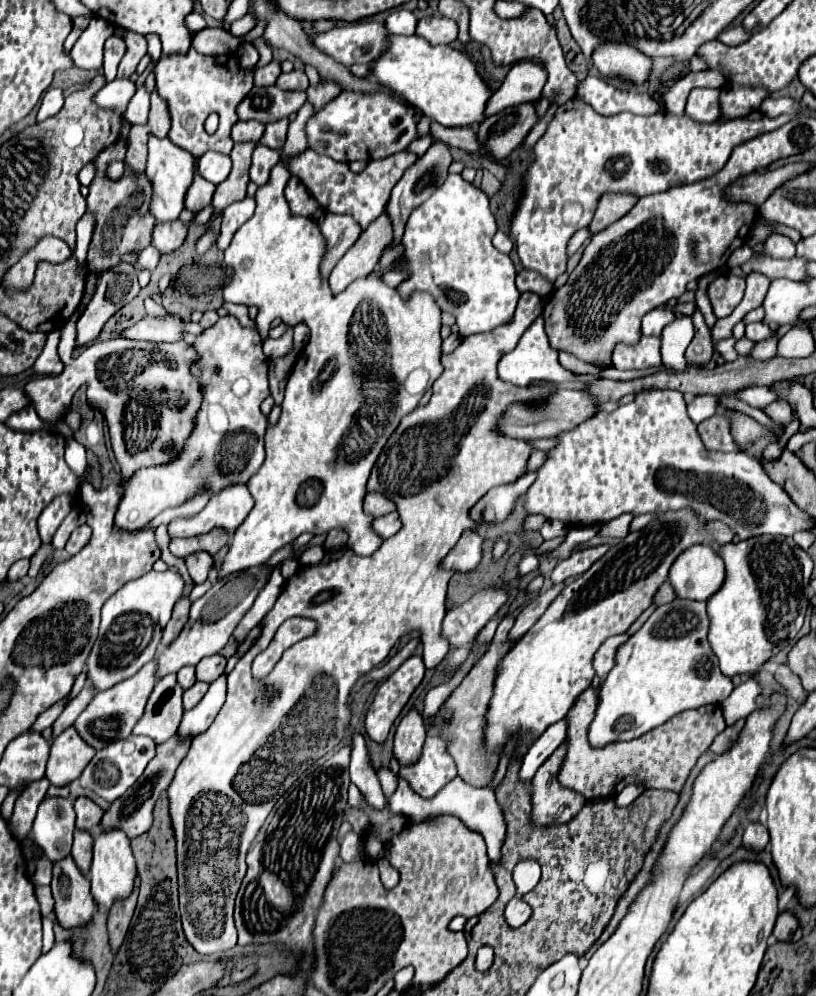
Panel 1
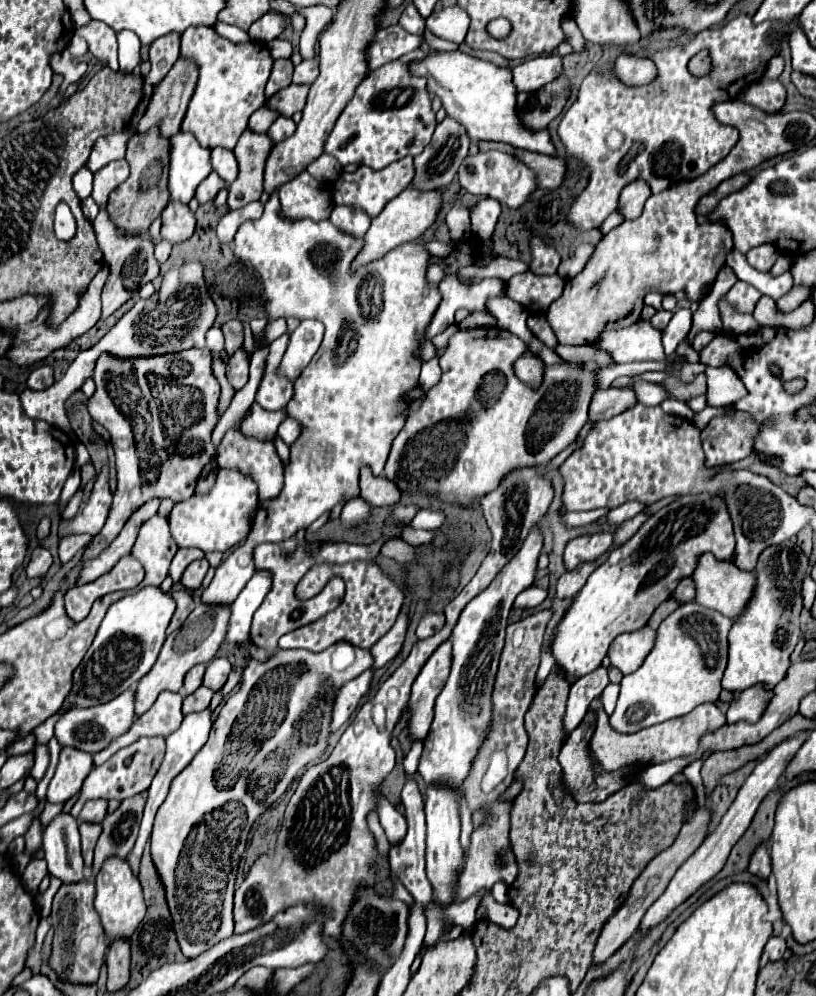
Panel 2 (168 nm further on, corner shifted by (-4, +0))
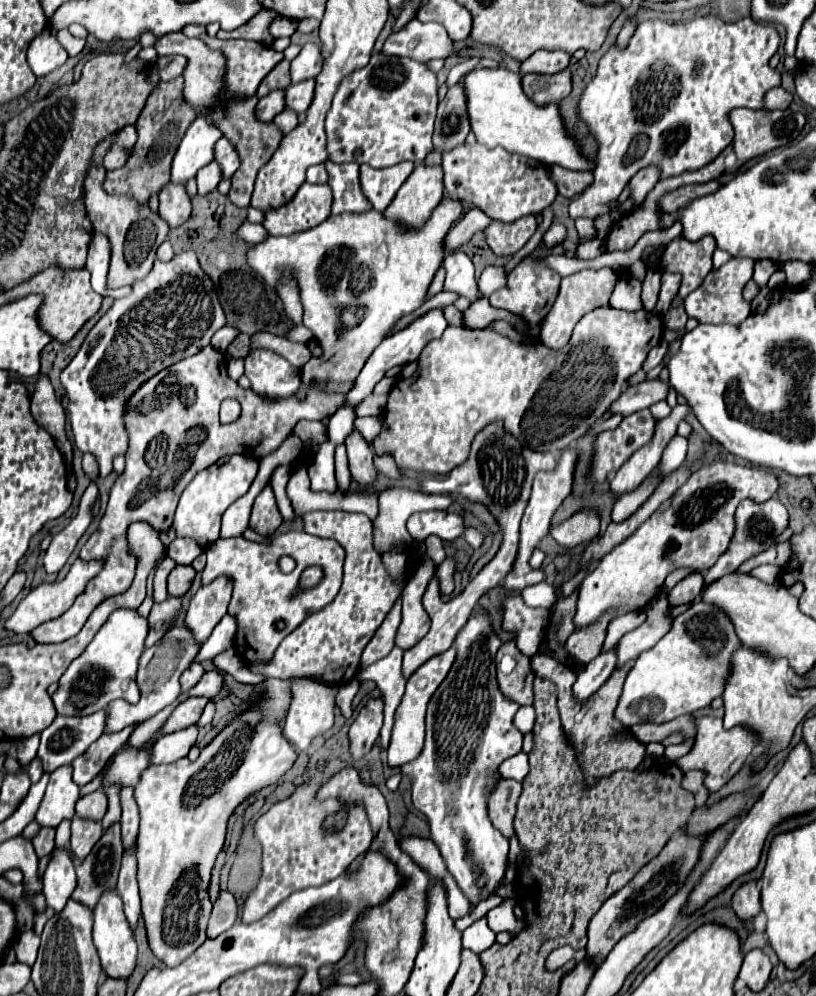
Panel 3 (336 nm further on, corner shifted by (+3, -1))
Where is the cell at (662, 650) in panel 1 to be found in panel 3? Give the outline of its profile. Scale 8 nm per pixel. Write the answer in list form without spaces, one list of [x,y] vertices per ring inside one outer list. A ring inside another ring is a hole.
[[[698,601],[672,621],[670,631],[648,651],[644,651],[630,669],[614,717],[632,727],[644,721],[666,723],[680,715],[708,707],[724,689],[724,675],[730,667],[730,655],[740,645],[734,627],[724,611]]]

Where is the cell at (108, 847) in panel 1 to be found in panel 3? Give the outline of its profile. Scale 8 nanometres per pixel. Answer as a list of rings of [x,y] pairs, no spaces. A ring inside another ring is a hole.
[[[106,889],[102,897],[98,899],[98,907],[94,907],[94,945],[102,961],[102,969],[108,977],[122,977],[126,979],[134,965],[136,965],[136,941],[134,941],[134,931],[130,923],[126,921],[124,909],[122,909],[122,899],[114,889]]]

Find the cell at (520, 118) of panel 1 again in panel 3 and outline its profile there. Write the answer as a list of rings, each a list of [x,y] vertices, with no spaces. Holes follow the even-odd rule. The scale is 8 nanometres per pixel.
[[[564,69],[554,75],[524,75],[522,77],[524,93],[540,107],[548,103],[560,103],[564,97],[570,95],[570,71]]]

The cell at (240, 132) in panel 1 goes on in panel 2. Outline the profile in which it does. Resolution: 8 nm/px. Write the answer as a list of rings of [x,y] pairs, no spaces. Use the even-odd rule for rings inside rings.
[[[259,108],[251,118],[249,118],[249,128],[253,132],[267,132],[269,126],[279,118],[279,112],[271,110],[271,108]]]

